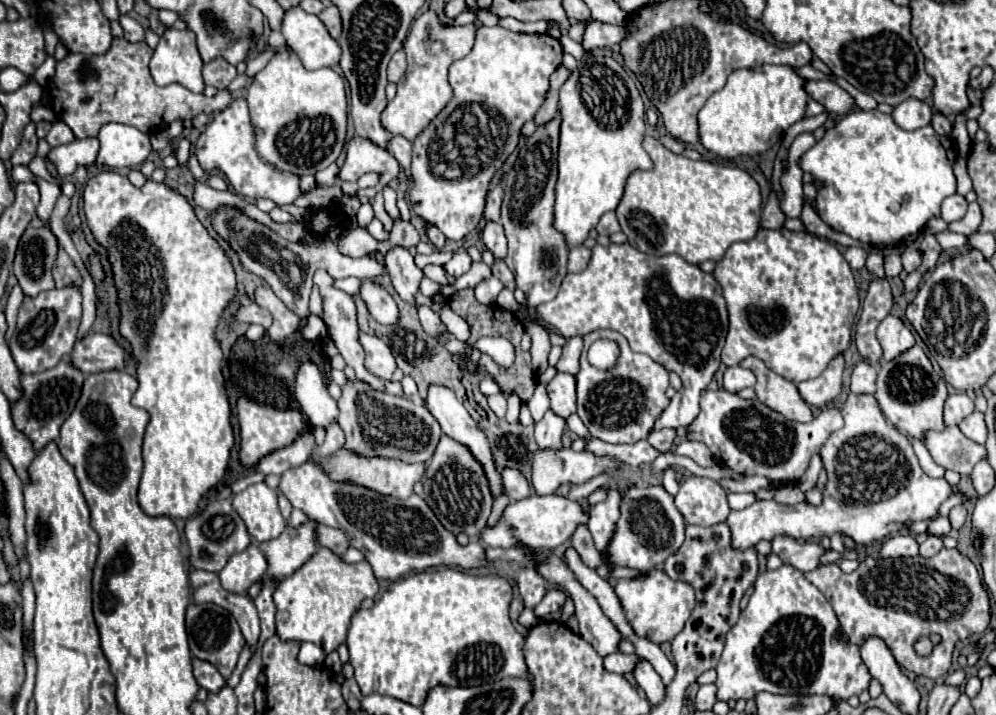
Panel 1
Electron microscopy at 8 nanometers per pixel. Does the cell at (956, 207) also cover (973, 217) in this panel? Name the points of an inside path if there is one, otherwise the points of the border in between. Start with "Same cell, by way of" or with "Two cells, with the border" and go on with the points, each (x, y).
Two cells, with the border (947, 223), (955, 222), (956, 220), (960, 220), (960, 218), (963, 218), (964, 214), (966, 214), (967, 212), (967, 207), (969, 203)

